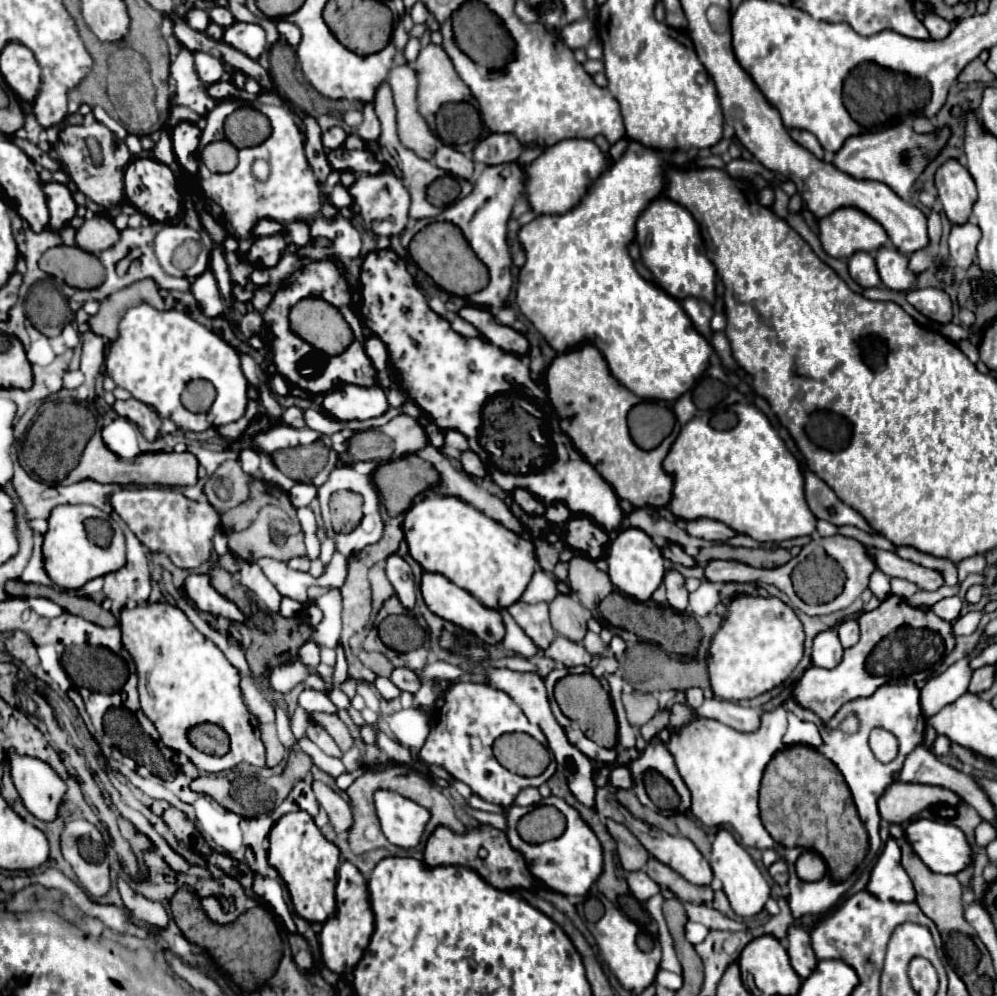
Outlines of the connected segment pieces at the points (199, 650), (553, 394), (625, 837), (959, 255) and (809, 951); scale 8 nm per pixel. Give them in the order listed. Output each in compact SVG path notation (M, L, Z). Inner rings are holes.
M167 602L145 604L133 610L123 608L119 626L123 632L123 646L137 666L141 710L155 724L161 742L167 748L183 752L205 772L223 772L241 762L265 768L265 746L257 736L259 722L243 702L239 670L189 622L183 610ZM203 722L225 728L231 738L229 754L215 758L199 752L191 744L187 736L189 730Z
M593 344L559 354L551 362L547 368L547 394L561 420L561 430L571 436L575 448L593 464L605 482L611 484L619 498L637 508L667 506L673 492L673 476L663 470L663 460L673 440L665 440L665 444L653 448L653 452L641 452L641 448L633 444L625 416L641 398L613 378L603 354Z
M607 820L607 830L609 834L615 838L617 842L617 852L621 858L621 866L625 870L641 870L647 860L649 860L649 852L643 848L643 844L631 834L631 830L615 820Z
M969 218L965 224L953 224L949 234L949 260L957 268L965 270L975 256L979 238L981 238L981 230L973 222L973 218Z
M793 926L793 928L789 928L787 940L789 940L787 952L789 952L789 958L791 958L793 970L795 970L803 980L809 978L811 972L817 968L817 962L819 962L817 956L815 956L815 952L813 952L813 948L811 948L811 938L809 938L809 934L807 934L803 928Z

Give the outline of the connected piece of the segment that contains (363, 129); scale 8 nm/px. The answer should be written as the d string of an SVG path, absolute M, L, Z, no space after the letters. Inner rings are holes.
M365 104L363 108L363 122L359 126L359 130L355 132L359 138L363 138L365 142L377 142L379 140L379 120L377 120L377 114L375 114L375 108L373 104Z

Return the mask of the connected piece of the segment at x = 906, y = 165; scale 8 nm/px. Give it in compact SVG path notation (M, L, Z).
M899 124L897 128L885 128L873 134L851 136L843 148L835 154L833 166L853 178L867 178L887 184L897 196L903 200L911 200L911 192L919 176L923 174L927 160L931 156L931 148L939 140L947 140L949 130L941 130L941 134L917 134L911 126Z

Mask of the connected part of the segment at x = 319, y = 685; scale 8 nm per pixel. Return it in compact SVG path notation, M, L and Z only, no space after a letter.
M309 670L309 674L307 674L307 678L305 678L303 684L305 684L307 688L321 690L321 692L327 692L327 690L329 690L329 684L327 684L319 674L315 674L315 672L311 672L311 670Z

